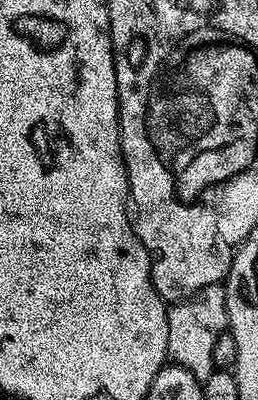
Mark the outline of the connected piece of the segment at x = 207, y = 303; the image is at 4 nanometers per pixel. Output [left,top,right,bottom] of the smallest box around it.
[168,283,229,380]

